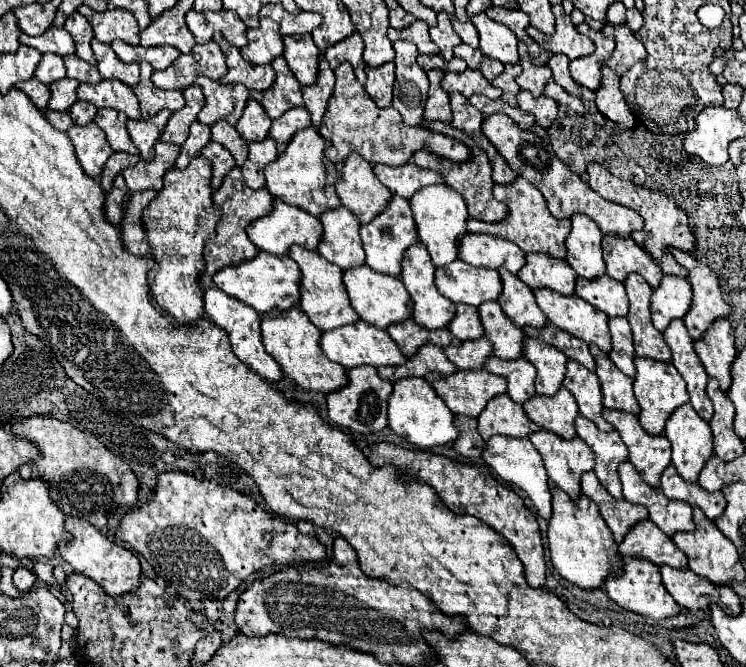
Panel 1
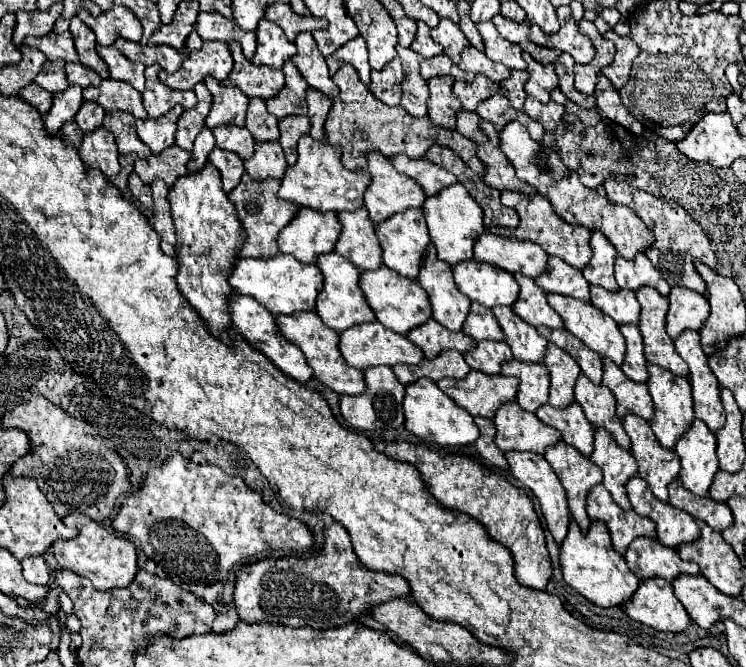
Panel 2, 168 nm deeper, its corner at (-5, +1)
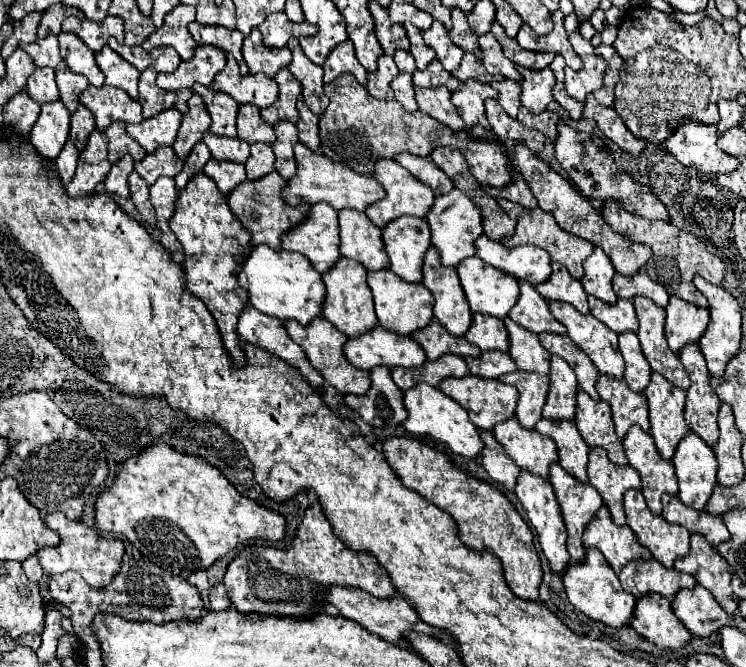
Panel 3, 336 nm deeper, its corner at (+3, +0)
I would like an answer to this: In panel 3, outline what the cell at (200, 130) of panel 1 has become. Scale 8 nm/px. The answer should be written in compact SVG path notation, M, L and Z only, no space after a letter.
M198 142L198 144L192 148L190 156L186 158L186 162L184 162L184 170L174 178L176 188L178 188L178 190L182 190L194 174L202 172L204 164L206 164L210 158L212 158L212 156L210 156L210 152L208 152L208 146L206 146L204 142Z

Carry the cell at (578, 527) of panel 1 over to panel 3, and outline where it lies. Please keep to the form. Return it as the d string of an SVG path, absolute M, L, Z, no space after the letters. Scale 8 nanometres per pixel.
M590 548L586 552L584 562L568 566L562 580L564 580L570 604L578 608L582 614L586 614L588 618L602 622L610 628L622 628L632 622L636 600L632 600L632 594L622 590L618 576L612 572L612 568L608 568L608 562L604 560L604 556L600 556L600 552L596 552L596 548Z

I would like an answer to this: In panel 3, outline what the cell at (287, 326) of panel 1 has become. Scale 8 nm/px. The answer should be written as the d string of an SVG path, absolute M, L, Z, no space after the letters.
M316 318L312 320L308 326L302 326L302 324L296 324L294 320L292 322L286 322L286 330L290 334L290 338L302 346L302 350L306 352L310 364L342 394L364 394L368 392L372 380L370 380L370 372L366 370L358 370L356 366L352 366L346 356L344 356L344 342L348 340L344 334L340 334L340 330L336 330L328 320L324 318Z

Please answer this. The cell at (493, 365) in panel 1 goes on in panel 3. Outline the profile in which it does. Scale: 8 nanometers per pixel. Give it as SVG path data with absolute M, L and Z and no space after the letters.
M516 370L516 372L500 376L498 380L518 388L520 400L518 400L518 408L516 408L516 418L524 428L534 430L536 422L542 418L542 408L544 408L546 396L548 396L548 388L550 388L548 376Z

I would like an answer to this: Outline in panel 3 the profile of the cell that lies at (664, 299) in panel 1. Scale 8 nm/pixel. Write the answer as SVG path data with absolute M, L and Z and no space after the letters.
M670 296L666 314L666 340L674 354L680 354L686 344L698 342L710 320L710 312L706 308L692 306L678 296Z

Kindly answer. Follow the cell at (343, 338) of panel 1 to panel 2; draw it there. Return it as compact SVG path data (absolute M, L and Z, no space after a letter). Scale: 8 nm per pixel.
M378 321L374 323L360 323L360 325L354 325L346 331L340 333L340 353L344 357L344 361L356 369L368 369L372 365L396 365L396 363L406 363L406 365L418 365L424 355L422 351L410 343L404 335L400 333L394 333L390 329L386 329L384 325L380 325Z

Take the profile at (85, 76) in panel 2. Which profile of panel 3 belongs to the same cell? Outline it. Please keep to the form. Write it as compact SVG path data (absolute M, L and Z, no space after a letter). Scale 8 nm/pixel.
M70 70L56 72L56 84L60 90L60 100L68 108L68 112L76 112L78 108L78 96L88 88L88 78L78 76Z

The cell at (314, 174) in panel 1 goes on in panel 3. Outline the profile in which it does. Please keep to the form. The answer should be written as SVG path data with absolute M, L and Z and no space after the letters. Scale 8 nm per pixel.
M302 142L294 144L294 154L296 154L298 172L292 180L288 180L288 186L282 190L282 198L290 206L328 202L334 210L352 208L352 210L362 210L364 212L370 204L384 198L384 188L372 176L356 174L350 168L344 168L342 164L328 160L326 156L310 152Z

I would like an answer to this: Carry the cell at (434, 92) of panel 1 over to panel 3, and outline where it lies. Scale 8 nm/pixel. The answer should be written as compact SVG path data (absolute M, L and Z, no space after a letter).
M416 88L416 100L418 100L420 112L446 124L448 128L452 128L452 130L466 128L464 120L458 116L454 104L450 102L448 88Z

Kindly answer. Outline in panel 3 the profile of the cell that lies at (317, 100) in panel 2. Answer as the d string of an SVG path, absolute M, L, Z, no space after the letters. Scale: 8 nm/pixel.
M300 100L298 102L298 112L300 112L300 120L298 120L298 136L302 140L302 144L306 144L312 152L318 150L320 146L320 138L318 138L318 118L308 110L308 106Z

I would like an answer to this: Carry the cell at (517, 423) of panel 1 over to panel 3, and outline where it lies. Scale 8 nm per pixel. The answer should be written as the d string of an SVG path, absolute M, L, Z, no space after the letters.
M516 418L496 424L494 438L504 446L504 450L520 468L548 480L550 464L558 462L554 440L548 440L536 430L522 428Z

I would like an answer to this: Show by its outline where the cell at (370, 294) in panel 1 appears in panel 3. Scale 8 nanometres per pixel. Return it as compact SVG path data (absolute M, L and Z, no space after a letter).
M386 268L378 272L368 272L368 286L374 294L376 316L382 328L410 336L414 330L424 328L432 320L432 292L428 292L428 288L424 288L422 284L404 282L392 270Z

